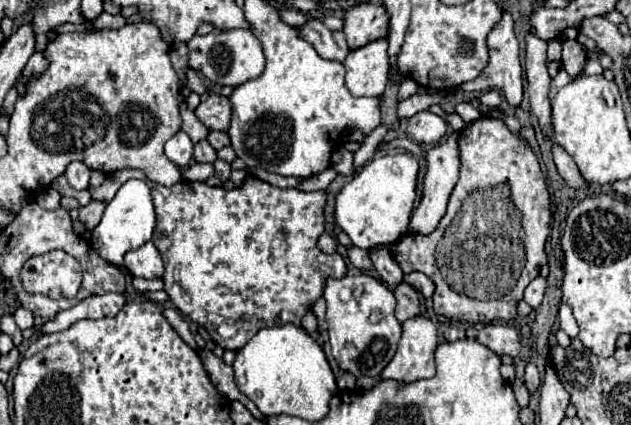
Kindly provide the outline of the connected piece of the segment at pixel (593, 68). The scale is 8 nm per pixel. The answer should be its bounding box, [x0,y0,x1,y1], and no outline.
[579,57,603,77]

